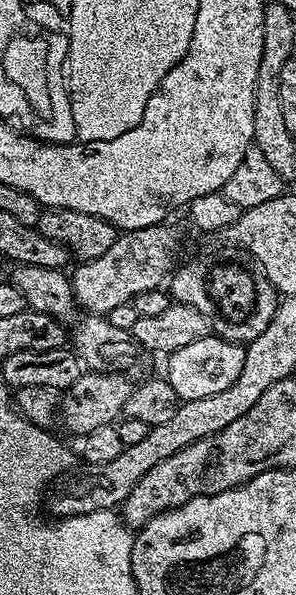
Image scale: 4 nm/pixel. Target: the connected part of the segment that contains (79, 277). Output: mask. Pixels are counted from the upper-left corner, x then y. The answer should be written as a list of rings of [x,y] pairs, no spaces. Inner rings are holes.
[[[162,222],[139,230],[122,231],[114,245],[102,257],[78,263],[76,265],[78,268],[71,272],[73,297],[76,303],[80,307],[85,307],[84,311],[88,314],[108,317],[109,312],[115,310],[115,306],[123,306],[134,301],[140,293],[160,289],[164,285],[163,280],[166,281],[170,277],[174,266],[178,263],[177,251],[180,250],[181,239],[185,236],[184,230],[173,223]]]

